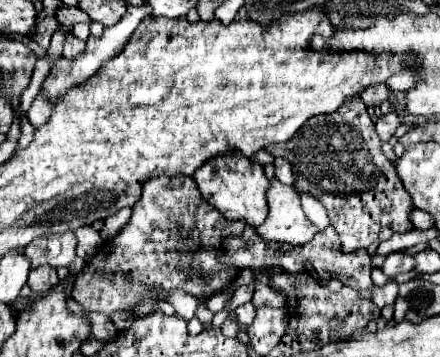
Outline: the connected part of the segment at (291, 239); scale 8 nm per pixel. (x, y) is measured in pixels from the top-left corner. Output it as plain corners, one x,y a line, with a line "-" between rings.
271,178
267,202
267,220
257,228
265,240
287,242
293,246
311,242
311,238
317,234
317,228
303,214
299,194
293,186
285,186
277,178

